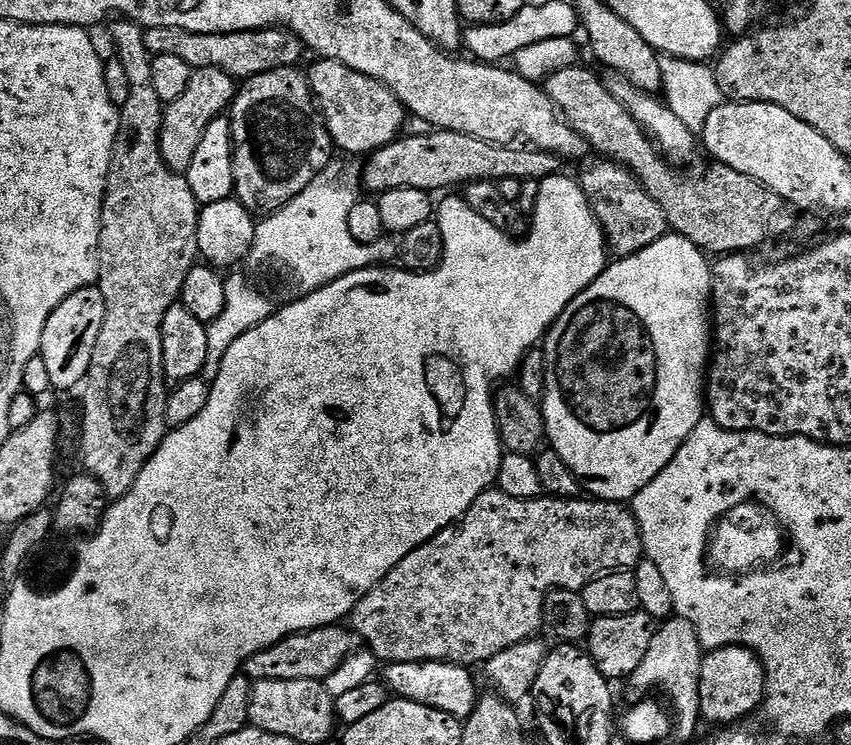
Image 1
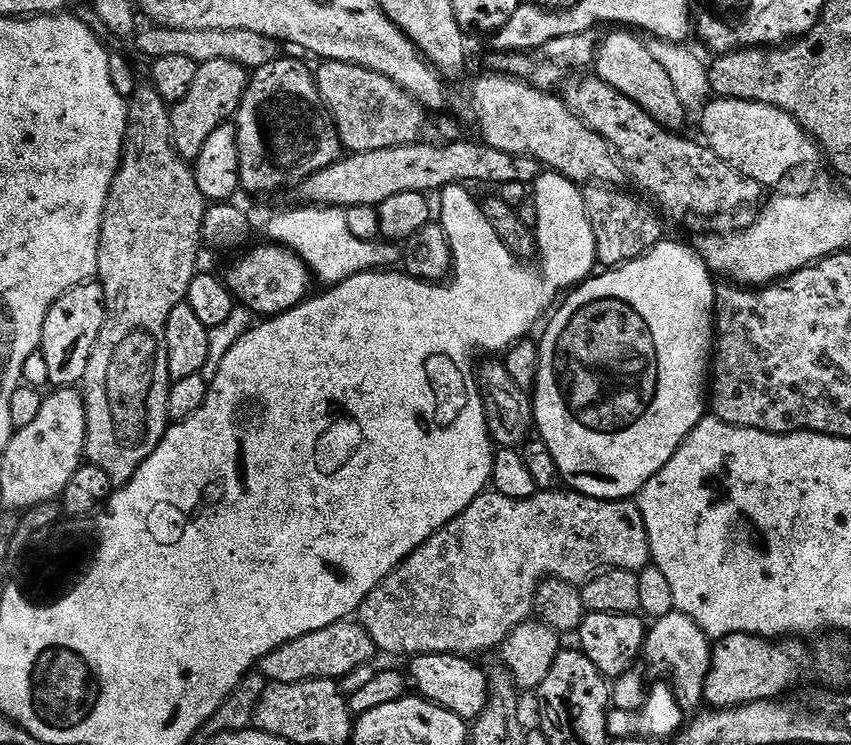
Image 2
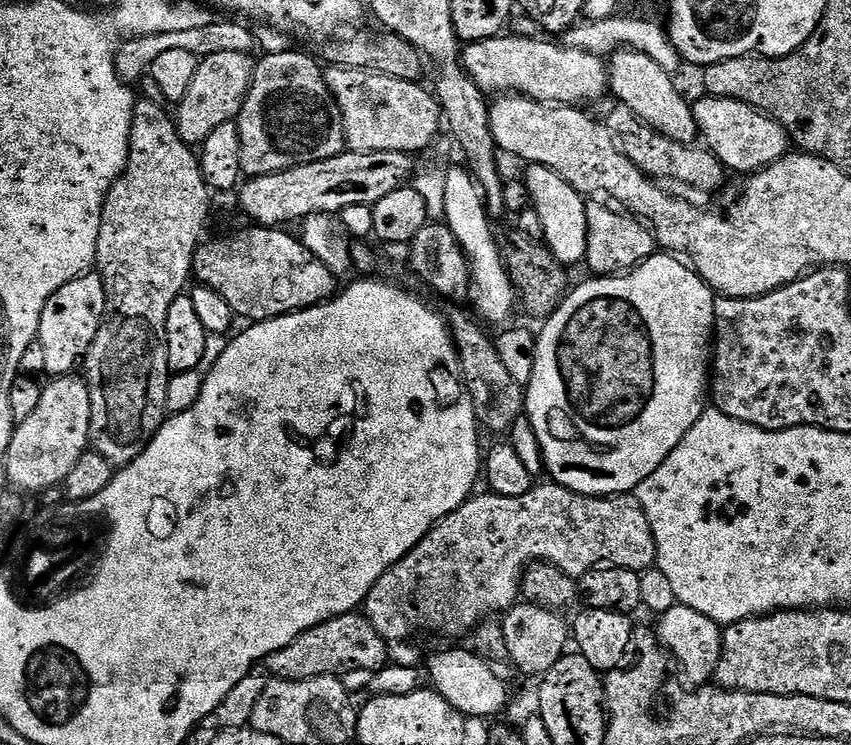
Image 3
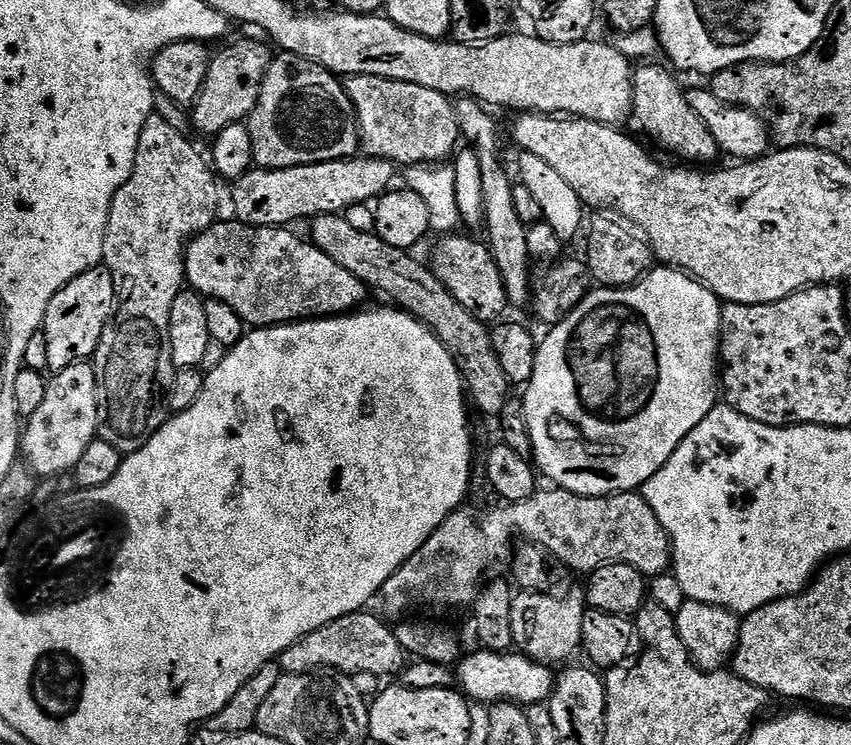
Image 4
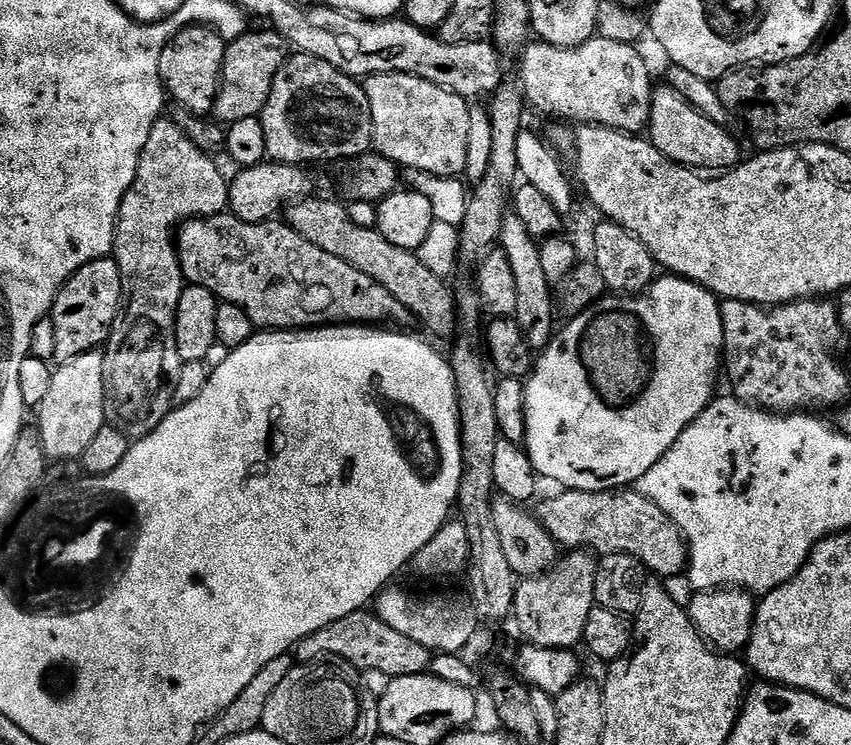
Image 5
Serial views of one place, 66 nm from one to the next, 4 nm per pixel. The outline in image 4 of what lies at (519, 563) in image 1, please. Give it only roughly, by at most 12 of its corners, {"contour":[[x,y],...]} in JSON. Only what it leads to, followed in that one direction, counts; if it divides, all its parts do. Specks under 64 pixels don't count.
{"contour":[[552,486],[453,512],[384,583],[385,610],[472,606],[512,532],[573,573],[660,576],[639,491]]}

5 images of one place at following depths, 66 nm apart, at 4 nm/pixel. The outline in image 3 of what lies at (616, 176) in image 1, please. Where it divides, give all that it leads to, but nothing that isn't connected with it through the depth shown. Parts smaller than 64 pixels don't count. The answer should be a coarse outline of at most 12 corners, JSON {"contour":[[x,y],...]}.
{"contour":[[585,203],[584,260],[619,276],[657,255],[647,223],[611,203]]}

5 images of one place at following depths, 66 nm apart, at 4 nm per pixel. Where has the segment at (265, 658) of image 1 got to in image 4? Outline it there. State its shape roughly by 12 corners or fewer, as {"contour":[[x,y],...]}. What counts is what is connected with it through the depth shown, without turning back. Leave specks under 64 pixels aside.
{"contour":[[343,616],[294,642],[281,673],[353,678],[403,672],[406,653],[376,616]]}

